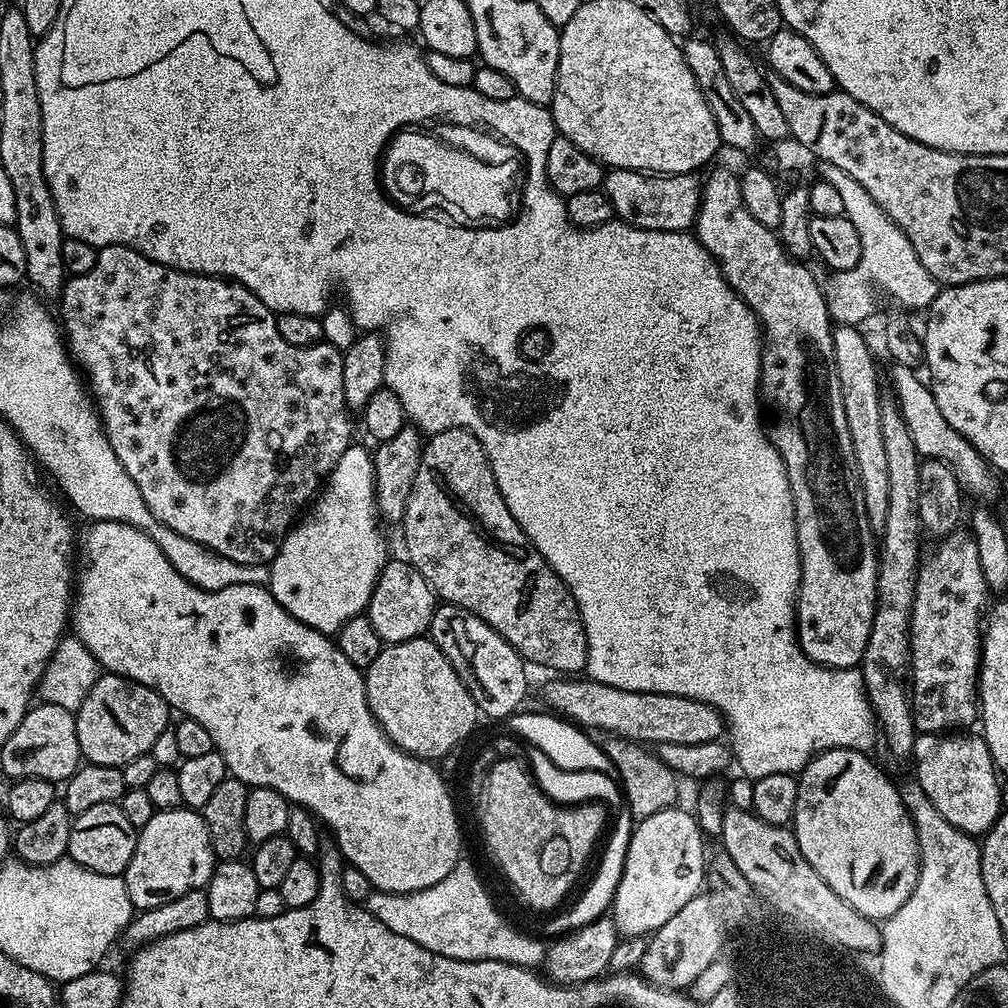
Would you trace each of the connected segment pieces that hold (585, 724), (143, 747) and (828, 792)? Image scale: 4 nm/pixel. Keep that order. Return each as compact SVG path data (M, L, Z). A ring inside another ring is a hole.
M552 678L544 688L544 700L553 713L567 718L571 723L585 729L597 728L600 732L608 732L613 737L622 740L635 740L645 746L655 746L666 742L682 742L682 746L698 746L702 742L714 742L725 735L726 725L714 705L707 704L695 698L675 696L674 694L658 694L657 692L634 692L618 690L606 686L591 678Z
M103 673L74 715L81 757L94 765L123 767L131 759L151 753L155 739L169 729L172 712L149 687L124 676Z
M831 748L817 752L798 774L798 802L790 827L810 866L858 914L883 922L910 898L920 873L920 847L912 815L900 797L899 787L871 760L871 755L853 748Z

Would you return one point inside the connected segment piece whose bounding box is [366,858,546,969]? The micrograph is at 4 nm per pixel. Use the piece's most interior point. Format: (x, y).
(457, 918)

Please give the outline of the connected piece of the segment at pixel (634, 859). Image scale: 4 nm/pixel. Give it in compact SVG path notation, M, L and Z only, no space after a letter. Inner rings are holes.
M681 806L658 810L632 829L624 869L612 900L610 915L621 937L648 936L666 926L686 902L701 895L706 884L705 837L695 815Z

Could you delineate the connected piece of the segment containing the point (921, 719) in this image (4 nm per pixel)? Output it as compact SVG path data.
M971 535L943 537L932 560L925 559L916 573L916 593L908 627L910 653L910 695L912 717L917 733L940 734L945 730L964 730L978 708L978 677L982 647L982 621L989 607L990 589L978 562L978 546Z

